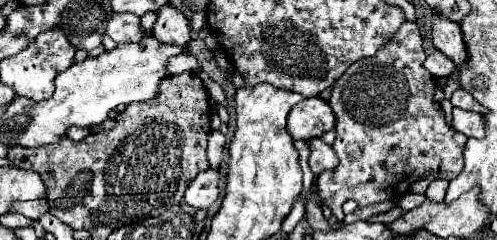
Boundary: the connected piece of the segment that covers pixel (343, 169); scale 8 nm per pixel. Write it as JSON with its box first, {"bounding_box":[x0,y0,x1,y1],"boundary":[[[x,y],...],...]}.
{"bounding_box":[316,21,468,221],"boundary":[[[404,21],[404,25],[400,25],[400,31],[394,33],[392,41],[378,49],[376,57],[356,61],[356,65],[352,65],[352,69],[348,69],[348,73],[344,73],[344,77],[340,77],[340,81],[336,81],[336,85],[332,87],[332,97],[328,101],[336,115],[336,141],[332,143],[332,149],[338,155],[340,163],[334,171],[324,171],[316,179],[316,183],[320,197],[326,201],[338,221],[344,219],[342,205],[348,199],[354,199],[360,207],[388,199],[398,201],[408,191],[408,187],[426,171],[434,171],[436,177],[458,177],[464,165],[462,153],[468,137],[446,125],[442,107],[432,99],[434,77],[424,69],[424,59],[426,55],[422,49],[418,25]]]}

